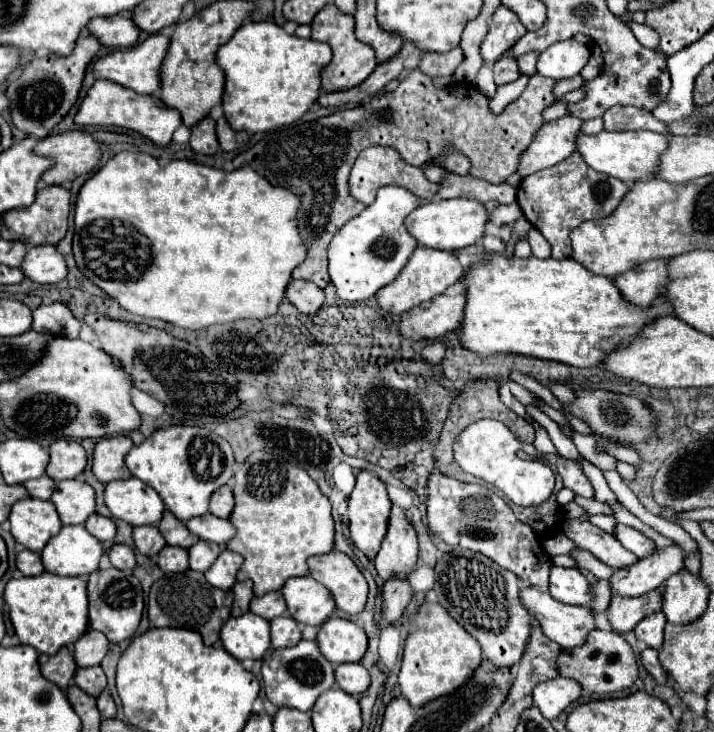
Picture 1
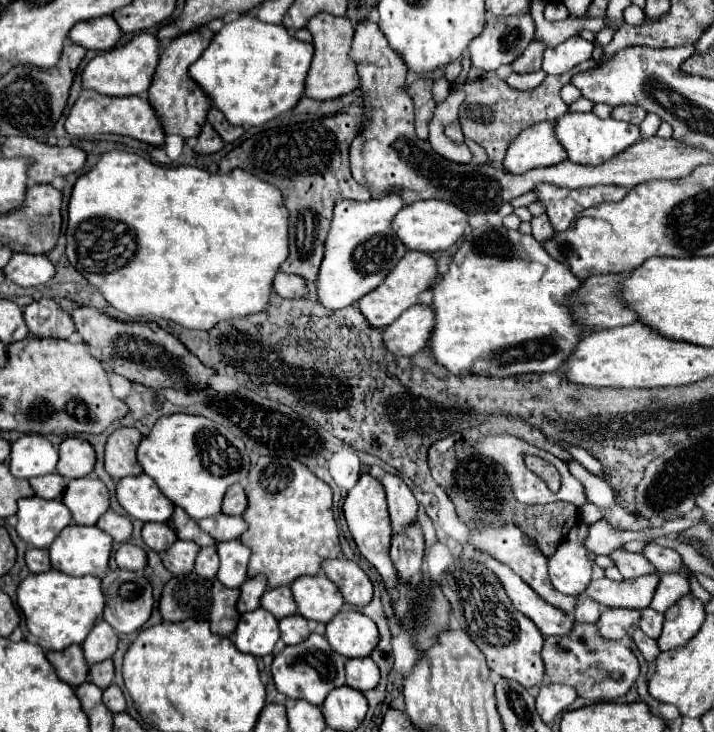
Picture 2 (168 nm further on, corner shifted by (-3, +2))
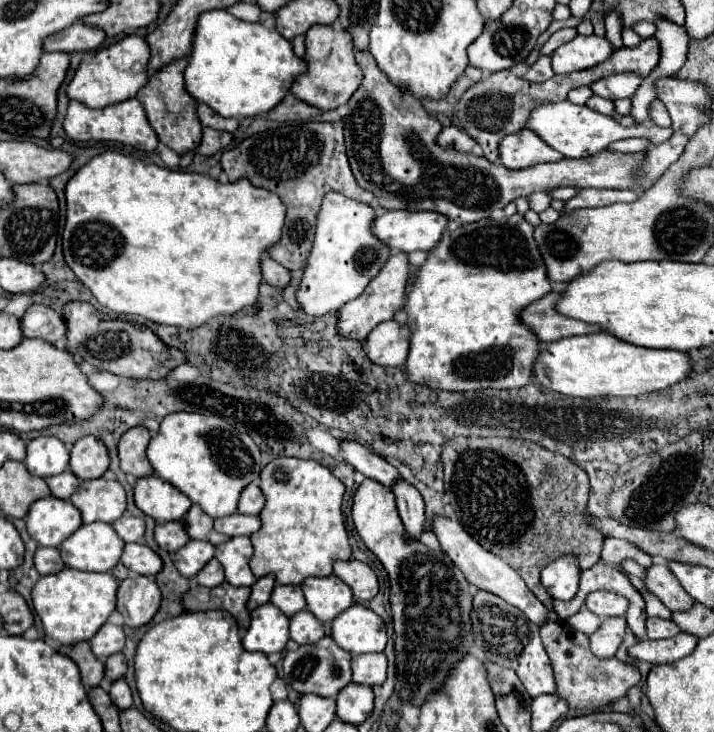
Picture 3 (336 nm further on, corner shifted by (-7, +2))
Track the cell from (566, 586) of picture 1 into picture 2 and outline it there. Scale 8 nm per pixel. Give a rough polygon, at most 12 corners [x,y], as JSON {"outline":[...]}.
{"outline":[[575,525],[549,559],[563,595],[581,597],[591,581],[583,547],[587,525]]}

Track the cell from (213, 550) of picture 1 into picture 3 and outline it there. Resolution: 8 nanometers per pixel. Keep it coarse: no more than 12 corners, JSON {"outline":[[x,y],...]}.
{"outline":[[217,559],[199,571],[195,579],[203,587],[217,587],[225,581]]}

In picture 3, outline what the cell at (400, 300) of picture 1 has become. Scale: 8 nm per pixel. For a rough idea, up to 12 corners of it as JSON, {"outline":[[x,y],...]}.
{"outline":[[391,255],[339,309],[337,331],[363,341],[405,303],[409,261]]}

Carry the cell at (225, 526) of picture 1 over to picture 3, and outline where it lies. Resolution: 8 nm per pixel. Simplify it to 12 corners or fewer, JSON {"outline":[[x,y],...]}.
{"outline":[[257,515],[215,519],[215,531],[237,537],[261,529]]}

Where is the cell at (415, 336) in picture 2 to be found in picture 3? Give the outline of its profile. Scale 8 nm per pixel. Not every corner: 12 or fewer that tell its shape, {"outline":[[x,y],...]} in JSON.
{"outline":[[379,323],[363,353],[375,365],[401,367],[407,357],[403,323]]}

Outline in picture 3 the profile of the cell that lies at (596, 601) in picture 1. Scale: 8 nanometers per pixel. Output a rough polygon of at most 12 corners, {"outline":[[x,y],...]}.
{"outline":[[587,609],[567,619],[573,629],[591,635],[601,619]]}

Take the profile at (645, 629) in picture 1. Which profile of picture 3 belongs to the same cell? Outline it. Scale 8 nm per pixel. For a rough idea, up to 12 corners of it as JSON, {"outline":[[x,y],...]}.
{"outline":[[647,619],[647,639],[679,635],[673,621]]}

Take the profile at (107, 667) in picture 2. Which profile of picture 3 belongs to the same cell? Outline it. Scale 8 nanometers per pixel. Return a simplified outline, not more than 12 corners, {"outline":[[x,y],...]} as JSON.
{"outline":[[123,653],[111,655],[105,675],[115,681],[127,673]]}

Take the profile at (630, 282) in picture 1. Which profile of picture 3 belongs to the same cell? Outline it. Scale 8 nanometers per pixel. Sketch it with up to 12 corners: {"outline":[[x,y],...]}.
{"outline":[[559,293],[527,305],[519,317],[541,341],[587,335],[587,327],[555,311]]}

